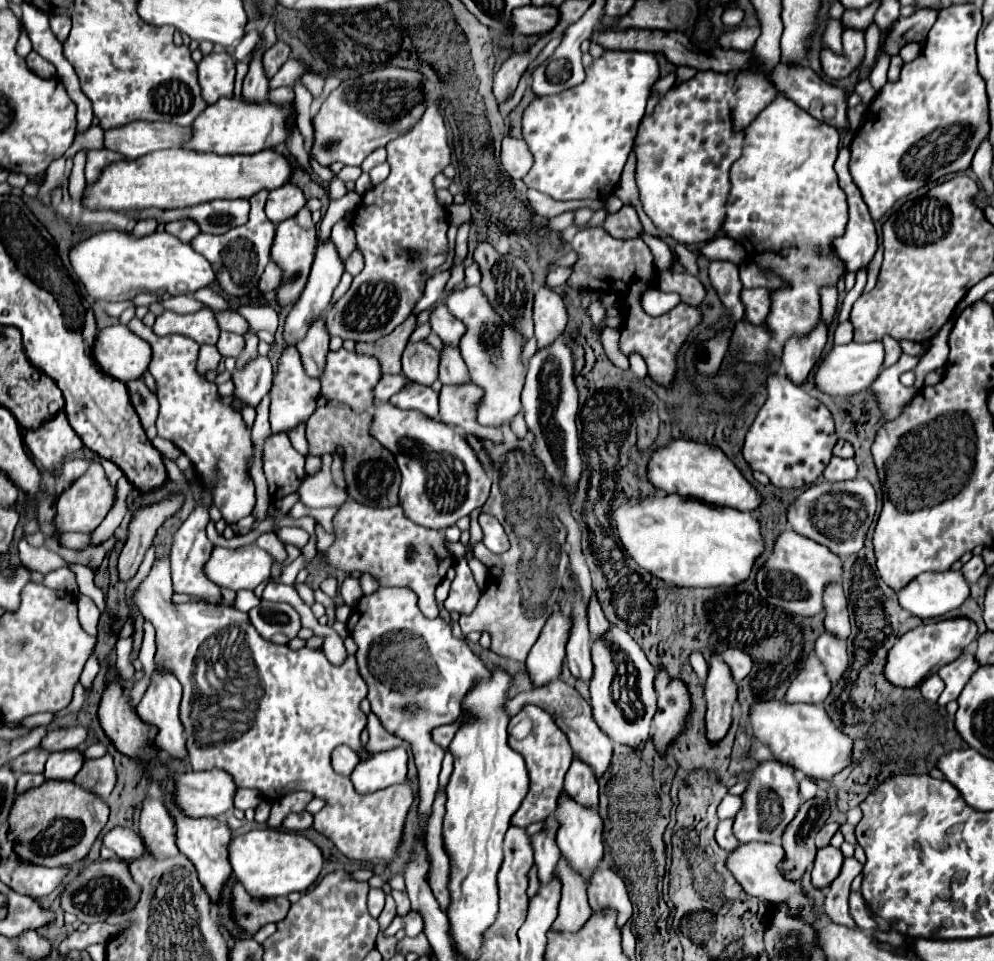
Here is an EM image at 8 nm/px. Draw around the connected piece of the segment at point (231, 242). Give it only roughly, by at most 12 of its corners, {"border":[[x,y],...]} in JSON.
{"border":[[265,190],[249,200],[247,224],[199,234],[227,294],[251,294],[269,262],[275,224]]}

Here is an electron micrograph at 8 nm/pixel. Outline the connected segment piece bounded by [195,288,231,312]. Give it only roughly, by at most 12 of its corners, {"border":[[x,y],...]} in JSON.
{"border":[[213,288],[195,292],[195,300],[215,312],[231,310],[229,302]]}

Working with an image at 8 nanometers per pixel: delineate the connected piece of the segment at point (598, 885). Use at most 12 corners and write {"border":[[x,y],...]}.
{"border":[[597,868],[587,882],[589,906],[615,908],[619,926],[631,916],[621,876]]}

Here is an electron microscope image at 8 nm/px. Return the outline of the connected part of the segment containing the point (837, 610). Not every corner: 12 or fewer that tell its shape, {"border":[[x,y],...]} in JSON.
{"border":[[841,584],[825,590],[825,630],[841,640],[851,632]]}

